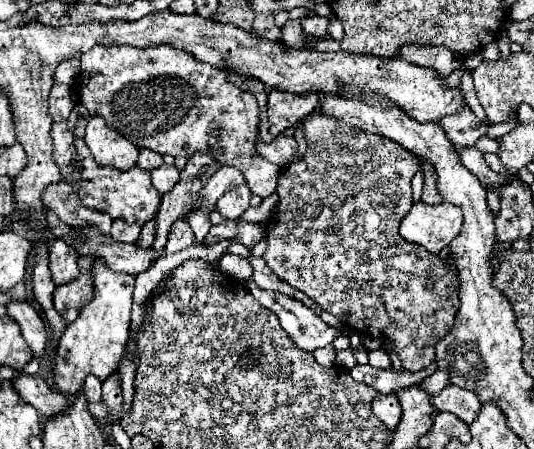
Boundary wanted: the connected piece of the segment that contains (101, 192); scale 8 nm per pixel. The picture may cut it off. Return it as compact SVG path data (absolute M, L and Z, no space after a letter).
M75 138L75 146L79 152L79 160L77 160L77 168L81 170L81 188L77 188L75 182L69 182L71 186L75 186L75 190L81 196L81 204L85 204L87 208L99 210L99 212L107 212L113 220L121 218L127 224L145 224L149 220L155 218L155 214L159 212L159 204L161 204L161 192L151 184L151 174L149 172L141 172L141 168L131 168L129 172L119 172L117 168L101 168L91 152L87 152L83 138Z

